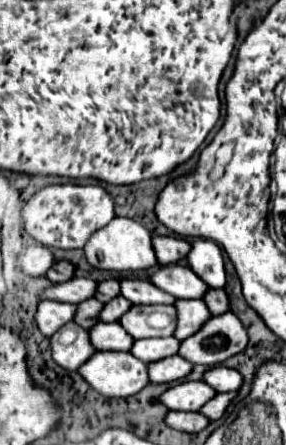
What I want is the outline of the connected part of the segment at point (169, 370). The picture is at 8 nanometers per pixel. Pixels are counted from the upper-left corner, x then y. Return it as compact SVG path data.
M171 356L149 364L149 378L155 384L175 382L175 380L183 380L191 370L193 370L191 362L187 362L181 356Z

